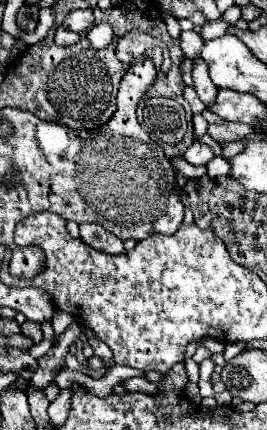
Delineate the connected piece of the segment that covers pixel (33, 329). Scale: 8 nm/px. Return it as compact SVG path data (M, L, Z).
M25 320L25 322L21 324L21 334L27 336L27 338L33 338L35 342L41 342L41 340L43 340L41 324L37 324L37 322L29 322L29 320Z

